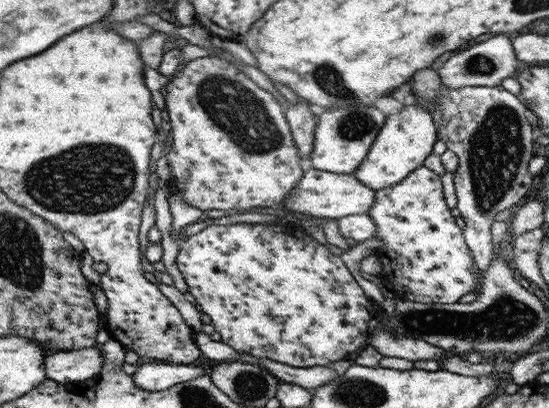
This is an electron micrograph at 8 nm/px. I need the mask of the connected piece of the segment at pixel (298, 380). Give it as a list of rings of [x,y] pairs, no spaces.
[[[269,358],[259,359],[260,366],[267,369],[284,383],[297,384],[307,390],[316,390],[319,386],[325,386],[337,378],[337,373],[332,365],[312,366],[311,368],[295,368],[288,364],[281,364]]]

